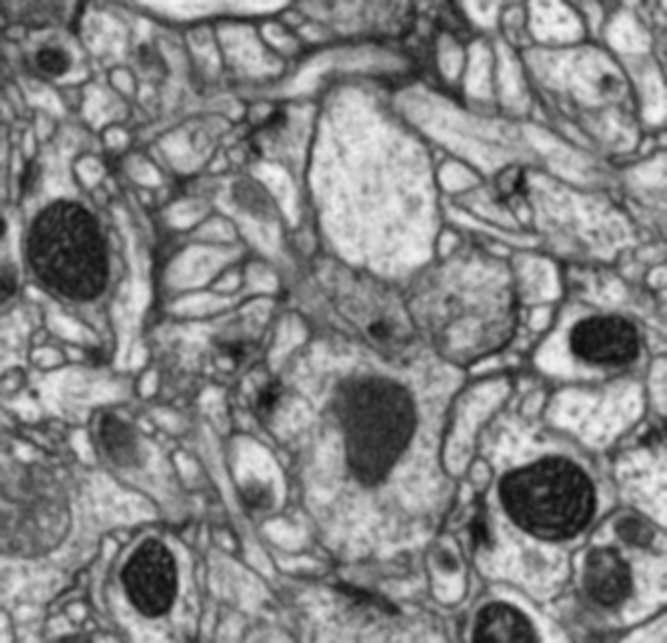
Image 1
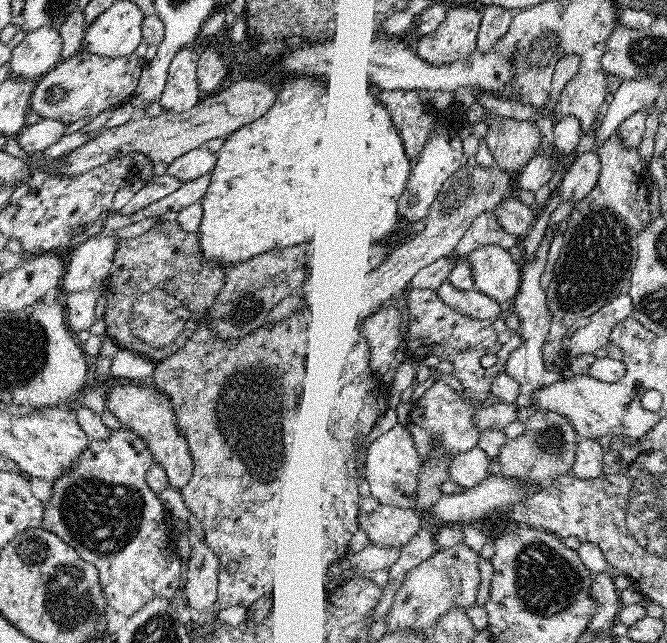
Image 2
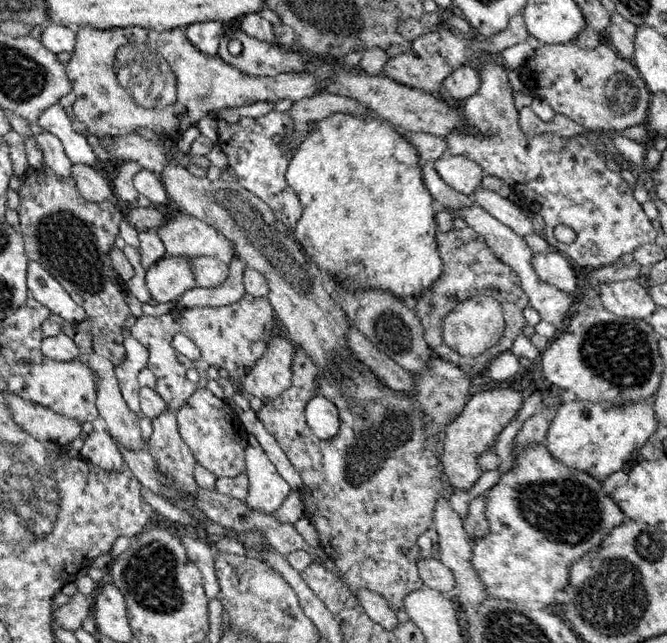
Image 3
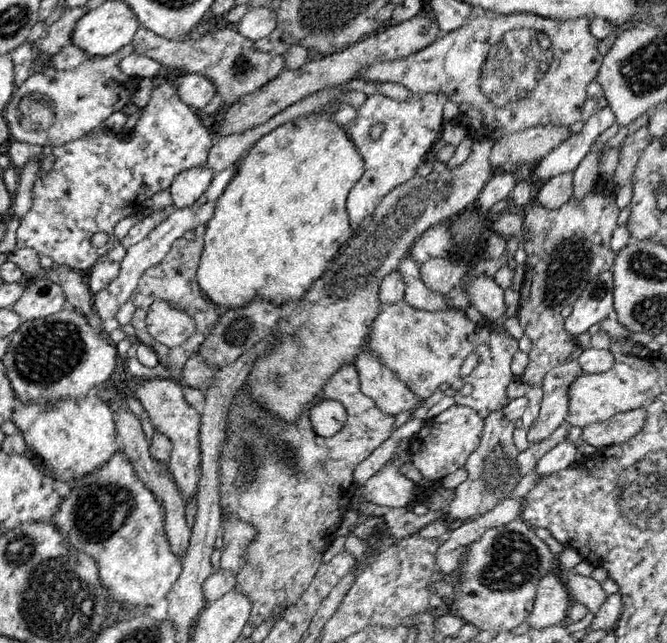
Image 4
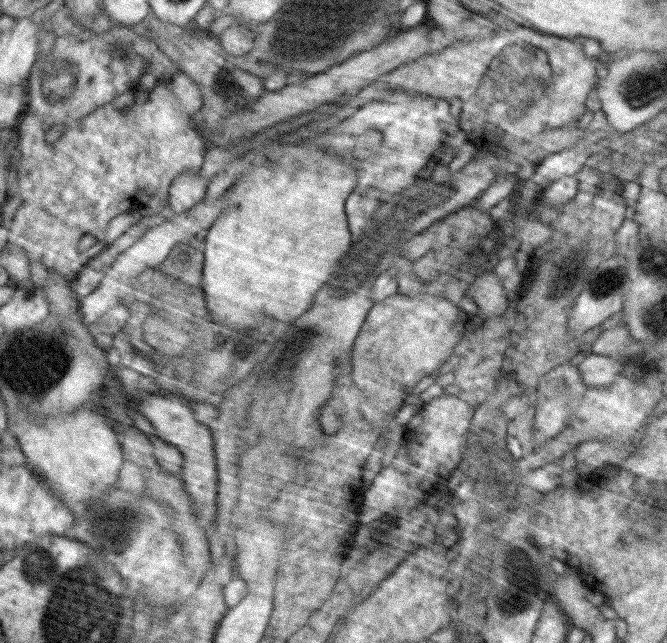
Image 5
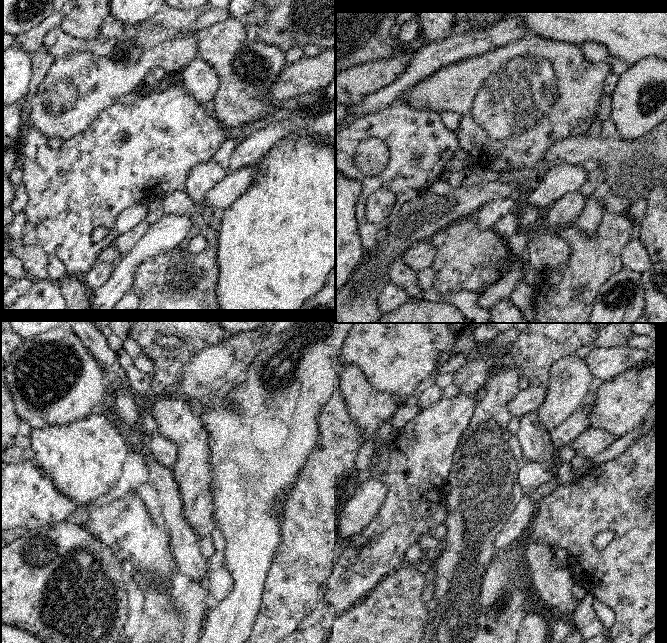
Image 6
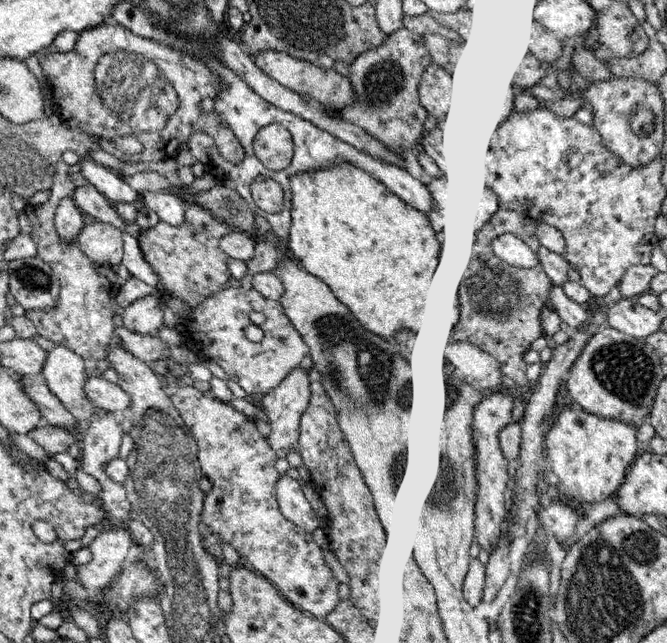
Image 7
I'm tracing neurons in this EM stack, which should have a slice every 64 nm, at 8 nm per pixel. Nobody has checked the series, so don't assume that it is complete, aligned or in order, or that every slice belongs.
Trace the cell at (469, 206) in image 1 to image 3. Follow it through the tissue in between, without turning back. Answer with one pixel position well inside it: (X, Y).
(503, 209)

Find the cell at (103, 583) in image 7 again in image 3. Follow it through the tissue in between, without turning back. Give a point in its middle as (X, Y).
(69, 617)

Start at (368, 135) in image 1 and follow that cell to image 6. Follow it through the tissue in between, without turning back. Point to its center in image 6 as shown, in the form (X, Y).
(302, 215)

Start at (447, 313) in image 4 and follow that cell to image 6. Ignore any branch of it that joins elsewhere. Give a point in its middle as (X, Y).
(396, 359)

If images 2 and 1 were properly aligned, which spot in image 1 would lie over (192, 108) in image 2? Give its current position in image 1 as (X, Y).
(467, 109)

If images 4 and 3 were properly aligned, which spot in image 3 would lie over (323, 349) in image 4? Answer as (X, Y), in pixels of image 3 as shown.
(321, 350)

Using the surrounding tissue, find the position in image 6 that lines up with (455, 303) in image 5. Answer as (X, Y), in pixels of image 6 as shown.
(467, 313)

